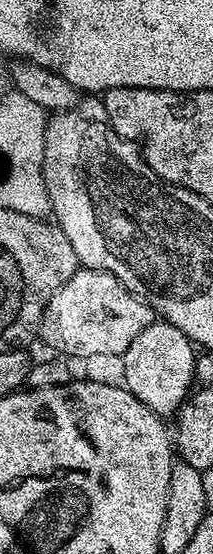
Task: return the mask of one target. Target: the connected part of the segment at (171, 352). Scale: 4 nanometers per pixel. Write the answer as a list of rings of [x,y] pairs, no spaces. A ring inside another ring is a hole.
[[[153,319],[146,328],[134,335],[134,343],[122,354],[124,388],[138,398],[160,418],[168,419],[179,413],[194,389],[197,350],[178,327],[163,319]]]

